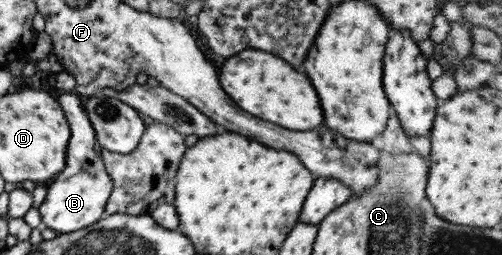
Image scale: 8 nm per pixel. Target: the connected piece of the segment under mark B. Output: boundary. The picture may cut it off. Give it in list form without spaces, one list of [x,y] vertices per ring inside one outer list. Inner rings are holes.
[[[60,92],[56,100],[64,110],[64,116],[70,124],[70,138],[66,147],[66,162],[64,170],[58,176],[52,178],[46,187],[44,200],[37,210],[41,221],[41,227],[53,230],[56,234],[74,232],[94,224],[102,218],[103,210],[113,187],[113,182],[103,167],[103,162],[98,156],[98,147],[95,140],[95,132],[90,126],[86,113],[82,112],[82,102],[79,95],[74,92]]]

